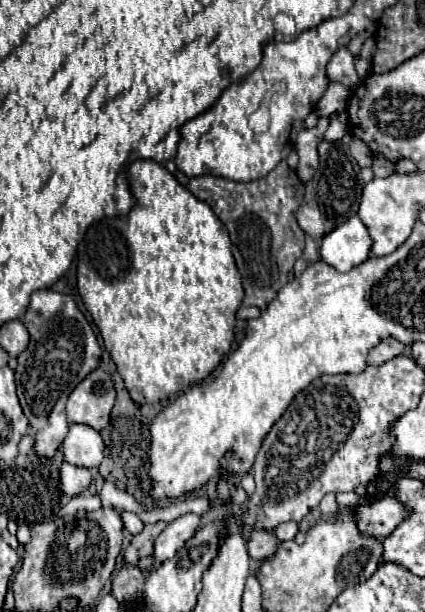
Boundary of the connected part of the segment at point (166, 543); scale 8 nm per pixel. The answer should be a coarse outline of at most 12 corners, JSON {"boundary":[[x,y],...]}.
{"boundary":[[182,514],[154,546],[156,562],[170,560],[194,536],[198,514]]}

